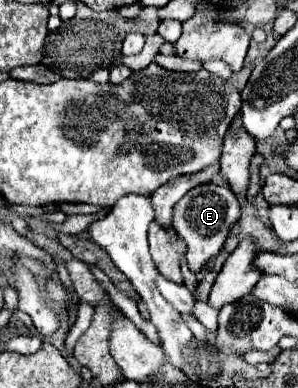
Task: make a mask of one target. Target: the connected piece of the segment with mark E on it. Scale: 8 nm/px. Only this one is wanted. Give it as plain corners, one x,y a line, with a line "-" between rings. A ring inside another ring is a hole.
202,184
202,186
196,186
194,190
188,190
178,200
178,204
174,206
174,212
172,212
172,228
178,232
178,236
184,238
184,242
188,246
186,258
188,258
188,266
194,274
198,274
210,258
218,256
220,248
224,246
224,242
228,238
232,224
238,218
240,218
238,198
226,186

